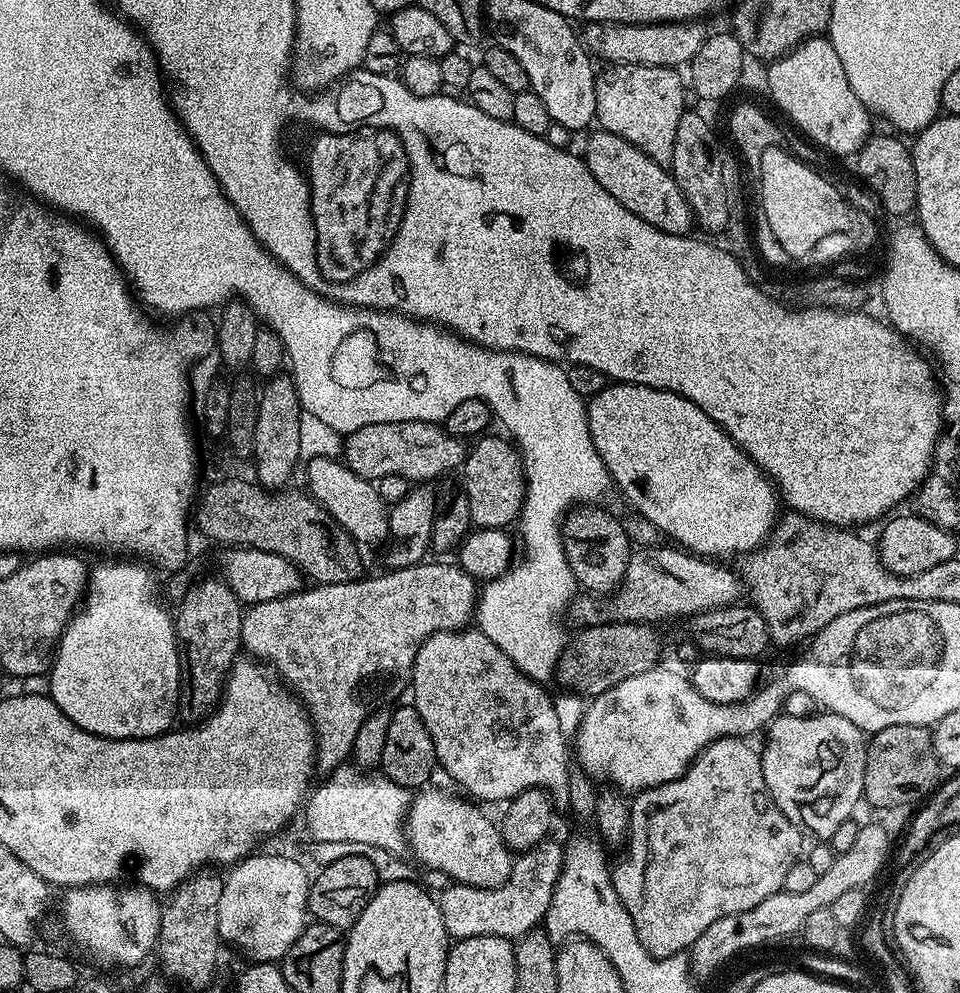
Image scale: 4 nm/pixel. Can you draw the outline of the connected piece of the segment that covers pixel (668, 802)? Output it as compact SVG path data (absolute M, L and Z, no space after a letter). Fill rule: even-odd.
M725 738L714 741L693 761L682 775L664 785L658 785L656 788L646 789L635 797L636 800L630 804L631 815L634 819L631 821L630 839L627 841L628 857L620 865L611 869L612 884L623 901L630 901L630 909L633 916L634 930L642 946L645 947L654 958L665 960L668 956L679 956L687 953L691 945L701 937L702 932L708 926L713 925L720 918L726 918L727 915L738 914L740 911L750 910L751 907L758 906L760 902L765 902L766 898L774 893L781 891L786 882L786 873L794 862L801 859L800 836L801 829L795 824L791 824L778 810L776 803L770 798L766 790L766 778L762 778L762 762L760 761L760 752L752 749L748 742L740 738Z

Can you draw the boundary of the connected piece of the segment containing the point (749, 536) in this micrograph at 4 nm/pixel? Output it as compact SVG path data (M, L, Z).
M623 382L605 383L601 392L587 397L586 411L588 413L588 425L590 426L590 438L602 458L602 462L608 468L608 474L613 485L620 487L620 492L633 504L639 515L646 517L656 528L657 533L676 539L675 543L691 553L704 558L716 558L712 556L726 556L734 552L747 554L758 548L766 540L774 526L776 516L776 504L778 505L778 493L771 480L760 471L760 467L753 460L749 460L741 448L722 431L694 402L690 402L685 396L677 392L667 392L661 388L651 388L645 384L626 384Z

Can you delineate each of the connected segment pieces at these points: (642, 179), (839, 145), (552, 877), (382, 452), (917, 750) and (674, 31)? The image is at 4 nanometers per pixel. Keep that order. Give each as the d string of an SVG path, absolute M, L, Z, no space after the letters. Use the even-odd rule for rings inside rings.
M595 130L584 140L582 159L585 167L611 196L618 198L626 210L638 214L646 222L658 226L658 230L666 230L670 234L683 236L694 228L692 211L676 185L676 179L665 165L655 164L638 146L626 142L618 134L610 134L603 130Z
M813 38L805 40L799 48L792 49L786 56L771 65L768 72L768 88L772 91L772 100L813 140L821 144L828 152L836 156L848 156L859 152L863 144L873 135L873 113L850 90L850 78L846 78L846 70L842 70L842 58L834 50L831 40L827 38Z
M551 842L545 843L543 845L542 851L544 851L544 856L539 856L539 851L536 850L517 855L512 865L512 872L506 878L506 882L502 886L494 886L493 888L479 888L478 886L470 886L469 884L458 884L452 882L447 885L449 888L444 888L441 890L441 892L438 892L440 914L442 916L442 922L444 923L444 925L446 926L446 930L448 931L449 937L451 937L453 941L465 940L466 938L470 938L471 936L506 936L509 938L522 938L533 928L537 927L537 925L539 925L541 921L545 919L545 916L548 912L549 900L554 894L555 884L559 880L561 868L564 865L564 850L559 843L557 845L551 844Z
M382 422L347 433L343 463L363 480L383 481L385 476L403 476L409 482L430 482L464 463L466 444L451 436L440 424L430 422Z
M923 724L883 725L865 747L863 799L876 808L896 808L929 797L939 785L942 766L932 746L932 731Z
M588 22L583 25L584 36L582 34L582 43L584 48L597 61L608 60L609 65L614 64L645 64L646 66L658 66L659 68L679 69L680 64L687 65L698 54L702 42L706 39L705 25L700 22L682 23L682 24L597 24Z

